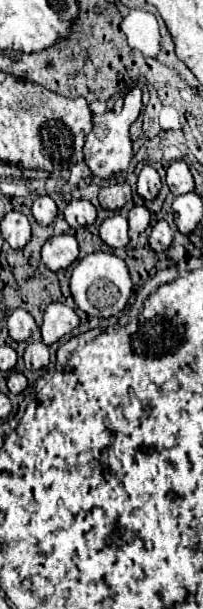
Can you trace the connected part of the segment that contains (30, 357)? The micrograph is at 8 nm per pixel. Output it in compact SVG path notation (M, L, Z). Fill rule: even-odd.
M29 343L25 349L25 367L35 371L49 365L49 347L45 343Z

